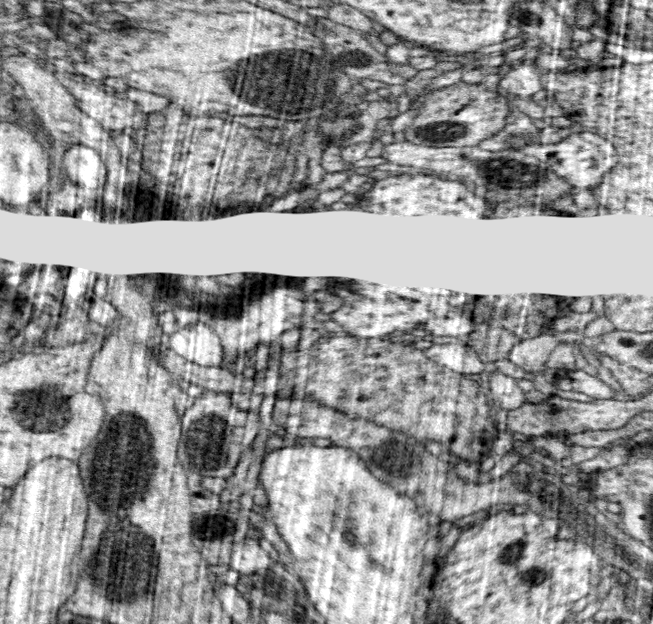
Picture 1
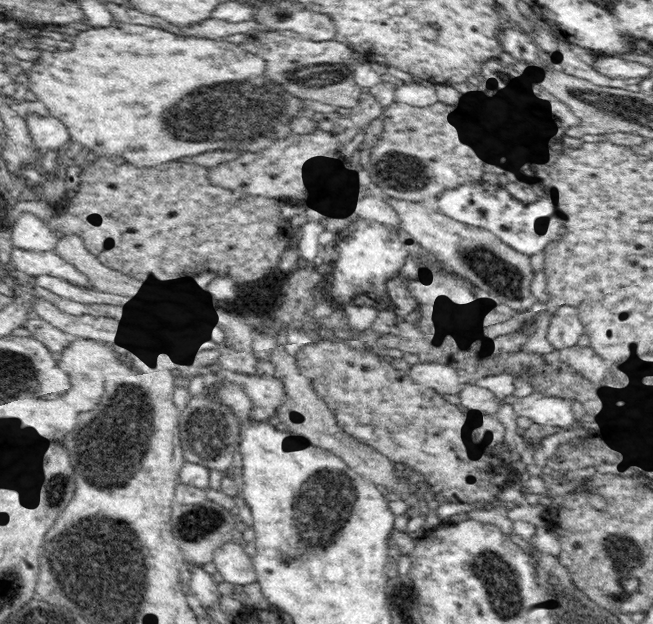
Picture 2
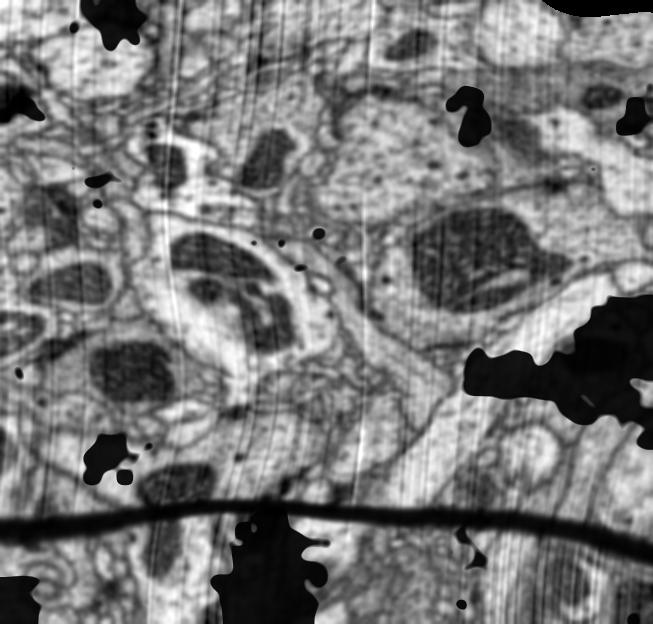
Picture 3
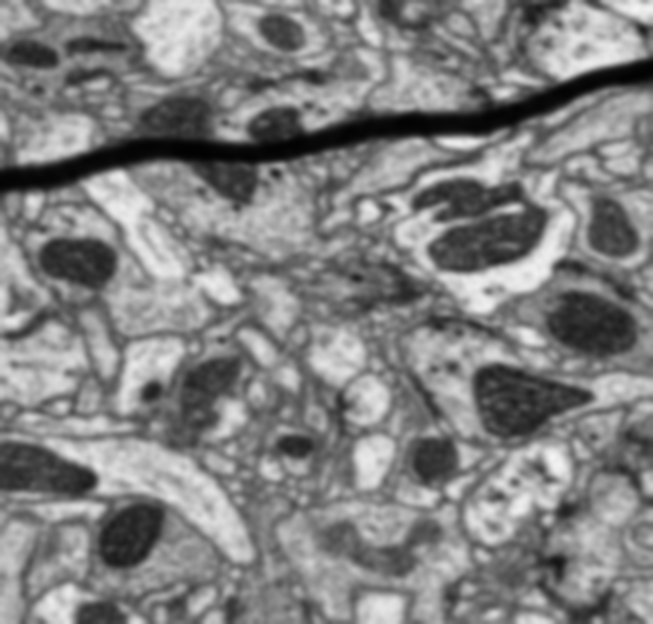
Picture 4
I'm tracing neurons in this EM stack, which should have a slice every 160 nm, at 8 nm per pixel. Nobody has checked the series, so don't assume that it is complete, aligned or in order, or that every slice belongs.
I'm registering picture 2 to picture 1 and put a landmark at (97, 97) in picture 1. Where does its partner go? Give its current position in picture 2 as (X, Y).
(46, 147)

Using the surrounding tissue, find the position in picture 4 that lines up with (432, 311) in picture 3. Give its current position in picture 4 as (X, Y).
(243, 208)

